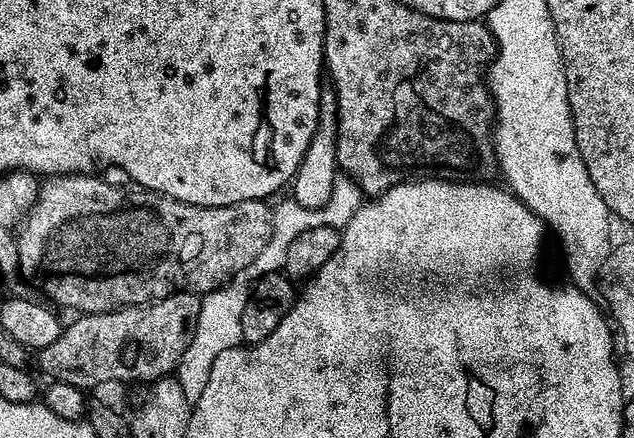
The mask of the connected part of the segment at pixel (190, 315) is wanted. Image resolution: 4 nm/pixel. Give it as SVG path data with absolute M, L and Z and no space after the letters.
M176 291L170 297L165 299L157 299L155 303L145 303L139 307L122 307L118 311L99 311L96 315L81 314L71 324L65 326L63 333L58 337L58 341L46 345L46 349L35 352L34 363L40 366L39 374L41 376L49 375L49 380L57 383L65 383L66 385L74 385L81 389L89 389L88 387L100 387L103 383L144 383L143 385L151 385L158 379L169 378L175 372L176 366L182 361L182 353L186 353L186 345L190 345L194 341L194 333L198 329L198 313L200 312L201 296L194 291Z

